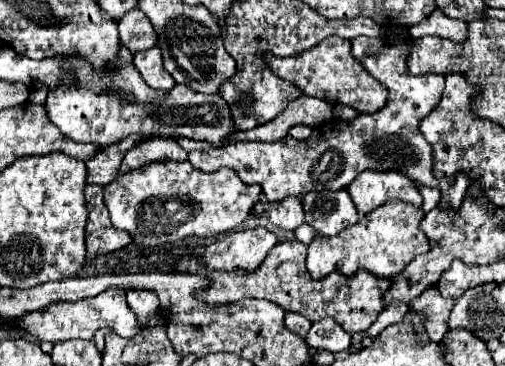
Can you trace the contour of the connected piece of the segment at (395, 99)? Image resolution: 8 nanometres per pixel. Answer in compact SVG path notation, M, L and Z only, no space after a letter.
M383 37L351 39L351 53L355 61L359 61L359 65L371 77L383 83L389 91L387 103L377 113L357 115L351 121L339 121L329 125L323 123L319 127L313 127L311 137L305 141L297 141L289 135L271 143L237 141L227 147L189 153L189 161L205 173L229 167L241 177L243 183L261 185L269 201L283 201L285 197L303 197L309 191L345 189L363 171L397 171L415 181L417 185L439 189L441 201L437 203L437 207L441 211L447 211L449 207L457 209L467 197L471 179L463 171L459 171L453 181L437 179L433 175L431 145L419 133L421 119L427 117L441 99L445 77L435 73L411 77L409 71L405 71L407 51L409 43L399 37L393 37L391 41Z

